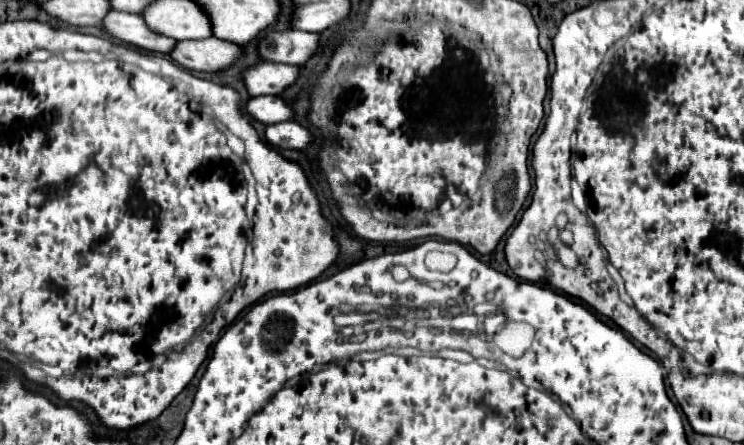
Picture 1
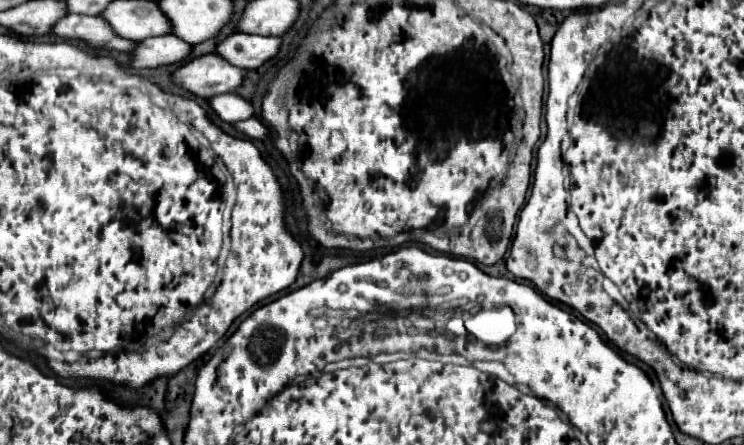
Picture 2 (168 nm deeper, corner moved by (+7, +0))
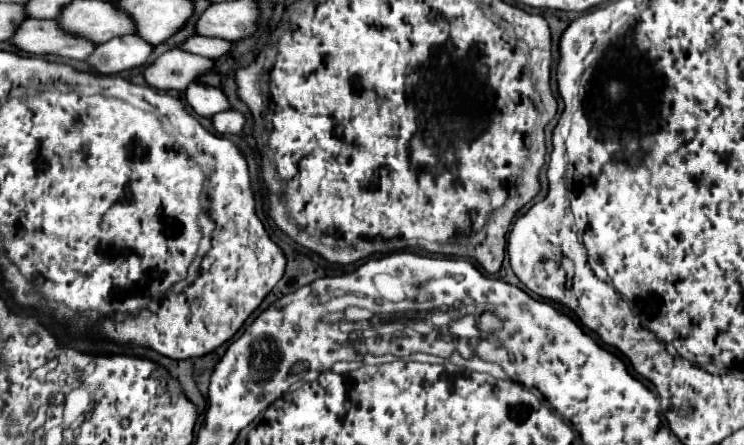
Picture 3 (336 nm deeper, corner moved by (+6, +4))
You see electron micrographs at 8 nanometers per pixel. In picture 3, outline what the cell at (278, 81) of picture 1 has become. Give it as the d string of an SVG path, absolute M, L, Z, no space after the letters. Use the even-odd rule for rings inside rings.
M169 50L161 54L143 72L145 82L157 90L185 90L199 74L213 66L209 58L185 54L181 50Z

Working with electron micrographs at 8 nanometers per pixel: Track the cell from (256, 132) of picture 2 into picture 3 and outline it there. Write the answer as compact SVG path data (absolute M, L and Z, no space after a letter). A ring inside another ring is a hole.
M227 110L227 112L219 112L211 118L213 128L219 134L239 134L243 124L245 124L245 116L241 112L235 110Z

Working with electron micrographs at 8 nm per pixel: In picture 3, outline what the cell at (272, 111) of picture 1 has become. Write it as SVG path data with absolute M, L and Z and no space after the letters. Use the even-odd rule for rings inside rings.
M193 82L185 88L185 100L193 108L195 114L211 118L217 112L229 110L229 102L219 88Z

